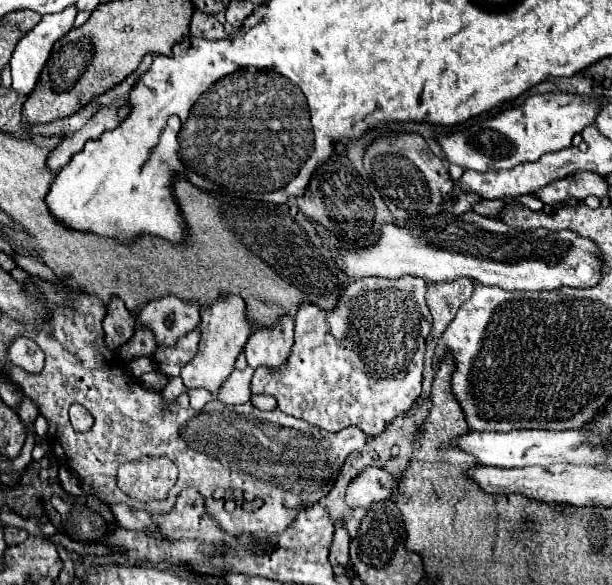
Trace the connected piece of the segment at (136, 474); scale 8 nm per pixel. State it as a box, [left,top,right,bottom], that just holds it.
[117,460,177,502]

